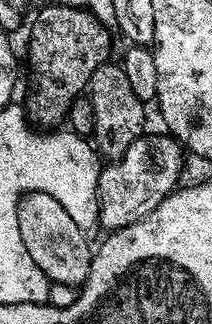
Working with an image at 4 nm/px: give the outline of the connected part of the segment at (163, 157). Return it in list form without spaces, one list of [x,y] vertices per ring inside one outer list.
[[[144,134],[125,150],[118,160],[108,163],[99,173],[99,222],[104,229],[124,228],[145,218],[180,183],[185,149],[174,136]]]

